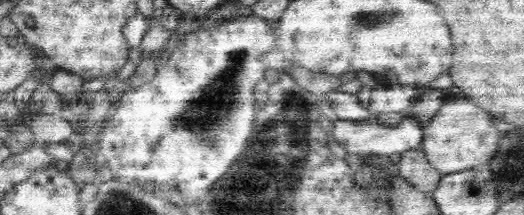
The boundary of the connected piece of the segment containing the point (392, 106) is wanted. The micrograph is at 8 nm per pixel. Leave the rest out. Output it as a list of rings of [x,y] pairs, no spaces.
[[[394,84],[383,89],[376,87],[371,95],[368,112],[371,120],[382,113],[407,113],[409,107],[415,103],[427,88]]]

